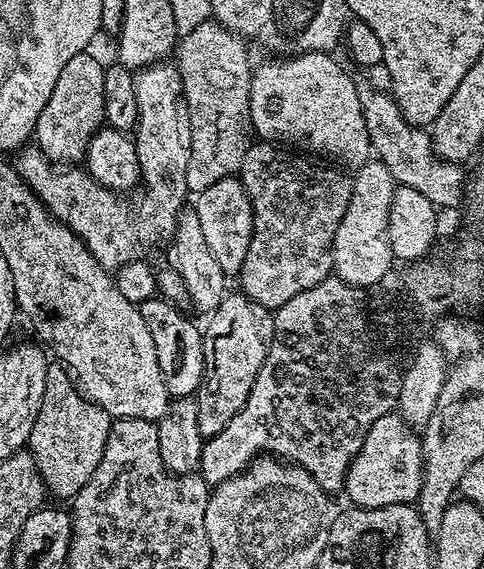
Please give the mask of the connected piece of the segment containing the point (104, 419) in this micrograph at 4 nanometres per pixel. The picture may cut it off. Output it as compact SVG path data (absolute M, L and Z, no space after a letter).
M48 365L45 396L41 400L41 408L37 412L37 420L33 424L31 435L27 438L26 449L33 456L39 475L43 477L43 485L46 486L47 493L52 499L55 497L71 500L77 492L81 492L81 488L85 488L93 472L97 472L97 464L101 464L101 456L105 452L105 440L109 440L112 421L111 415L105 413L97 403L83 397L66 366Z

